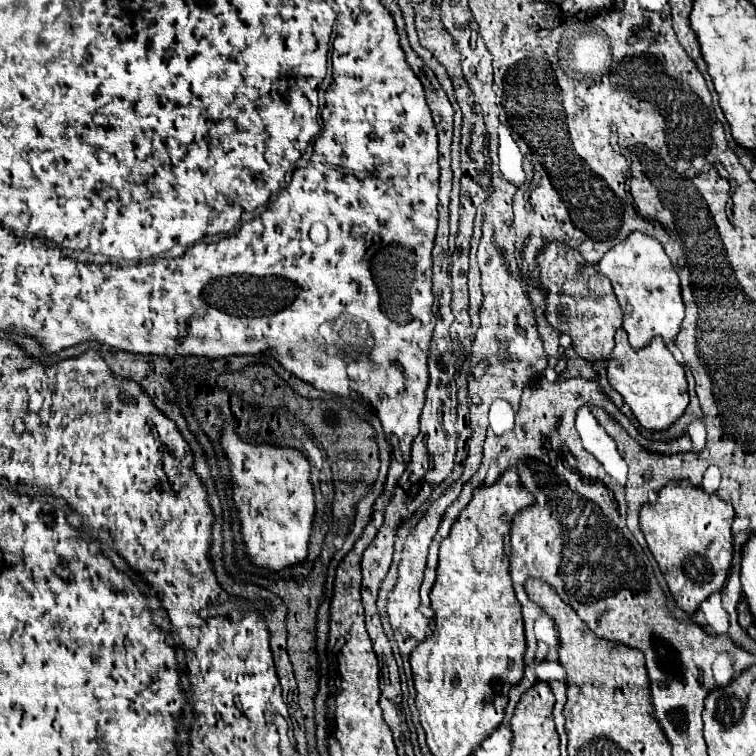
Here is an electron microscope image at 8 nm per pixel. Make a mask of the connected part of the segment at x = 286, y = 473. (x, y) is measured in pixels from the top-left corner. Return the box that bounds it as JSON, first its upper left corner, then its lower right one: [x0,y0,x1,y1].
[221,426,315,570]

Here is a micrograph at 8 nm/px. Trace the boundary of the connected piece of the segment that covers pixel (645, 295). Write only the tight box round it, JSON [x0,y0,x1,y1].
[595,232,685,348]

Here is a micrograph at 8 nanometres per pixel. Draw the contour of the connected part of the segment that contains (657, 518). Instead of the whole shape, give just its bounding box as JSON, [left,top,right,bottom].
[639,480,733,614]

